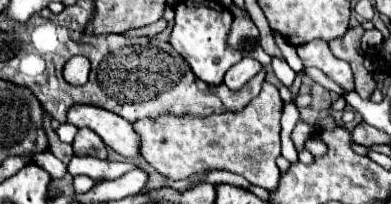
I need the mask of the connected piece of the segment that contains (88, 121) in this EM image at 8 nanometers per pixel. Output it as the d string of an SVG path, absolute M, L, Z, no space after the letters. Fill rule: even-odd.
M77 104L69 110L67 122L77 128L91 128L109 148L113 148L121 156L135 158L139 154L139 136L135 134L133 124L109 110Z

